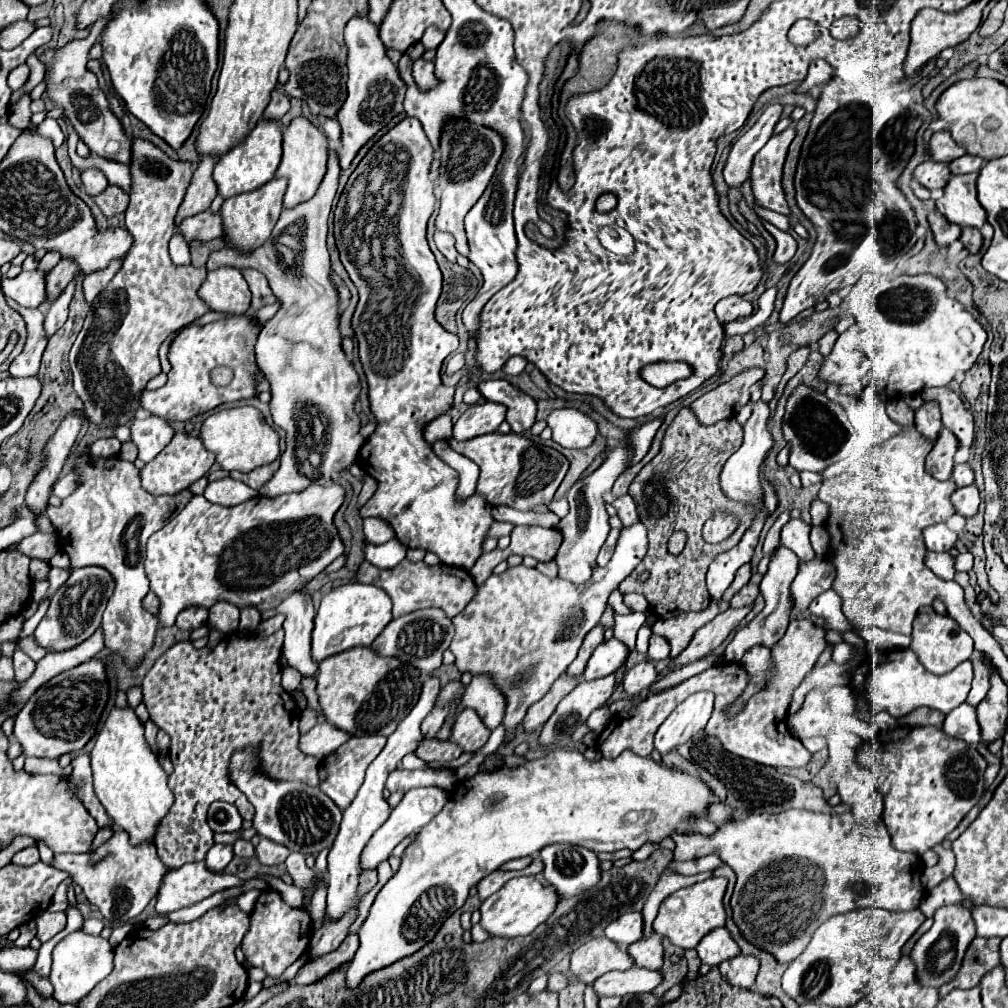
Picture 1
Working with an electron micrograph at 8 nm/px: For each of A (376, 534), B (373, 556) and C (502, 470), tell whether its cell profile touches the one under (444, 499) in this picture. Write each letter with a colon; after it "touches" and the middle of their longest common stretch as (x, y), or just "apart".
A: touches (384, 521)
B: touches (400, 542)
C: touches (425, 426)

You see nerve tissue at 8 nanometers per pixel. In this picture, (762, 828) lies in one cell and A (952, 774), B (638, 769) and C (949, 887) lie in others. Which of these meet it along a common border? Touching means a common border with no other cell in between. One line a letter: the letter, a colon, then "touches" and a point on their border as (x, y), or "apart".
A: touches (892, 844)
B: touches (681, 832)
C: touches (922, 899)

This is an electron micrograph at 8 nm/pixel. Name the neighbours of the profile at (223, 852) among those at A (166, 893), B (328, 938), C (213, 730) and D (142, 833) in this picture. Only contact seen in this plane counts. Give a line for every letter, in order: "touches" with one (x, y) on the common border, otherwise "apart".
A: touches (211, 869)
B: apart
C: touches (207, 851)
D: apart

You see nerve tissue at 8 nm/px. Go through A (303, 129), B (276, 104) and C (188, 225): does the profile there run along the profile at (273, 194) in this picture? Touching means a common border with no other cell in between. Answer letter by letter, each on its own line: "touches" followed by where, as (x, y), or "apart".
A: touches (286, 189)
B: apart
C: touches (222, 225)

